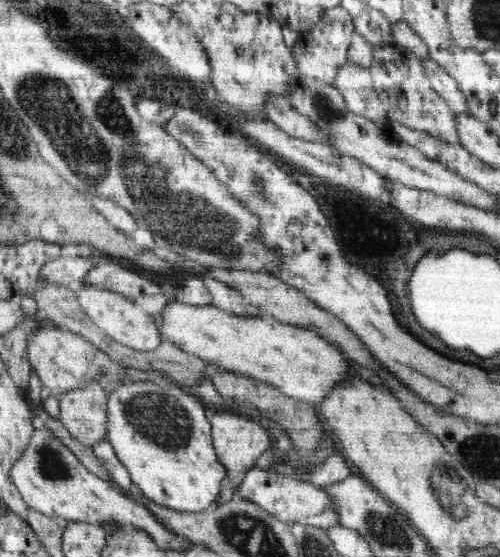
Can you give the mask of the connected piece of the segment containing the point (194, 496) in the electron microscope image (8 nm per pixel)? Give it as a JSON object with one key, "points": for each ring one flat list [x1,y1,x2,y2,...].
{"points":[[129,380,108,393,107,407,105,439,143,495,158,505,181,512,202,512,213,507,220,493,220,483,227,480,227,471,217,458,211,424,204,414,204,405,196,395,175,383,158,385,149,380]]}

